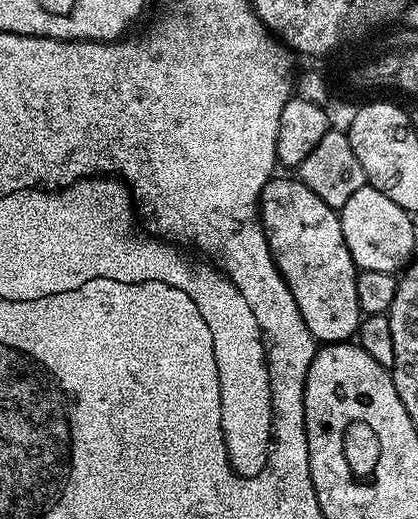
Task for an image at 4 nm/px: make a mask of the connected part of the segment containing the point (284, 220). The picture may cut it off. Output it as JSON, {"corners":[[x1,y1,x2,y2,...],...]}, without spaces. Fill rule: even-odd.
{"corners":[[274,178,269,180,267,186,261,192,259,215,261,217,261,225,265,228,265,236,269,239,269,249,273,251,273,261,276,262,282,278,287,282,287,286,295,298,295,306,299,306,299,314,303,314,303,322,307,322,307,330,311,330,314,340,322,345,352,341,356,337,357,330,360,328,363,319,363,313,359,306,359,294,357,293,357,274,359,269,351,256,351,250,347,248,338,209,327,206,327,202,323,202,323,198,319,198,319,194,315,194,315,190,308,188,300,178,293,178,293,180]]}

